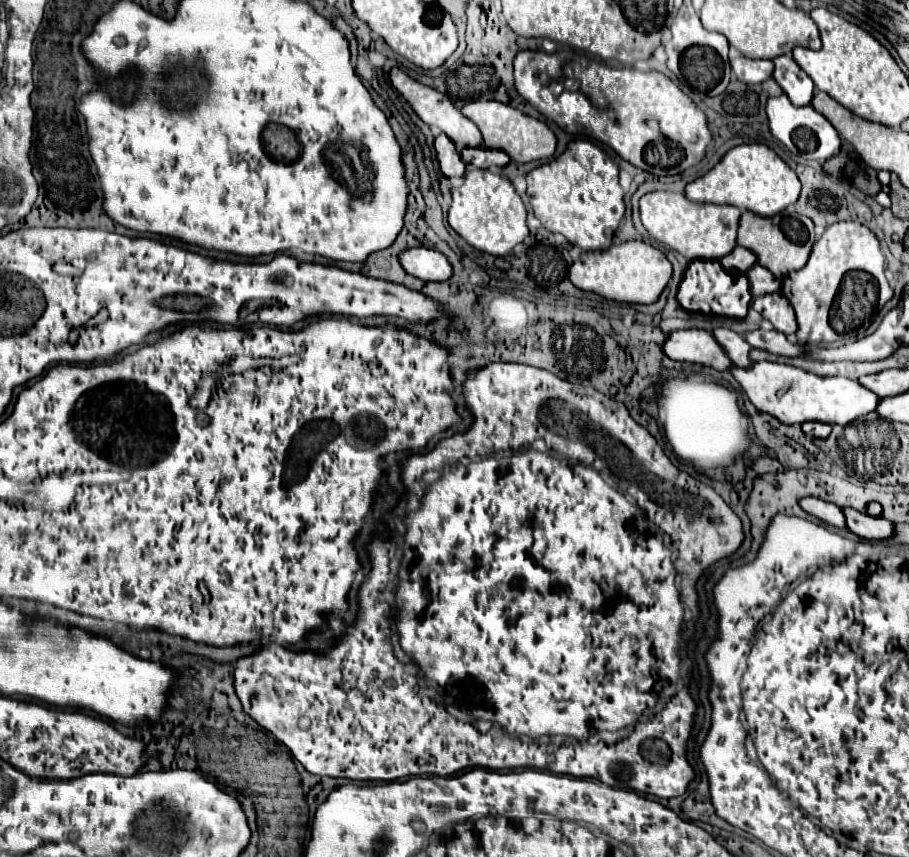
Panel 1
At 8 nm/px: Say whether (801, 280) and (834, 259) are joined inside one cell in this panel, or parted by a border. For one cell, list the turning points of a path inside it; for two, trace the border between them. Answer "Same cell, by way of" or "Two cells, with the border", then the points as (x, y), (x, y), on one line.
Same cell, by way of (821, 273)

